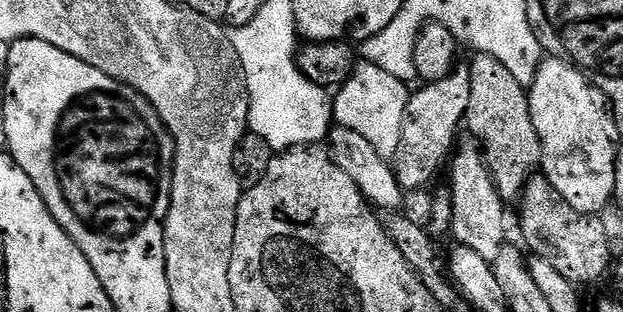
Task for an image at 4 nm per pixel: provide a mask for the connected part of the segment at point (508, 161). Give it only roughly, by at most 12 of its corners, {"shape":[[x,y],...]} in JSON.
{"shape":[[494,56],[467,63],[467,133],[505,203],[541,165],[528,90]]}

